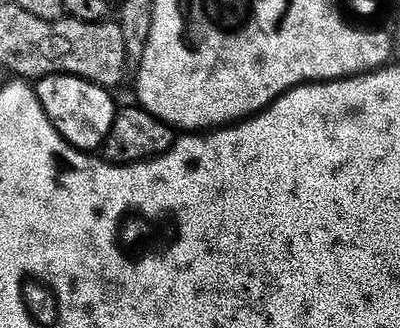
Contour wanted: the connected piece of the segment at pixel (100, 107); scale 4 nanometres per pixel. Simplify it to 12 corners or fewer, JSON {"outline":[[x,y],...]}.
{"outline":[[73,74],[35,83],[72,146],[96,152],[118,113],[113,91]]}

